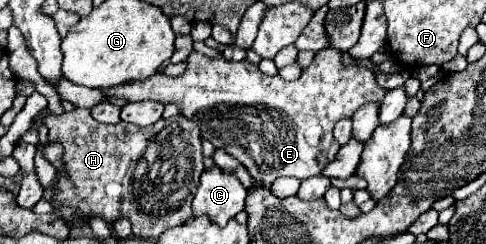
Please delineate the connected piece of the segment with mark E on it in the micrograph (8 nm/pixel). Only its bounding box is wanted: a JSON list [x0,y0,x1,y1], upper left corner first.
[103,47,385,187]

